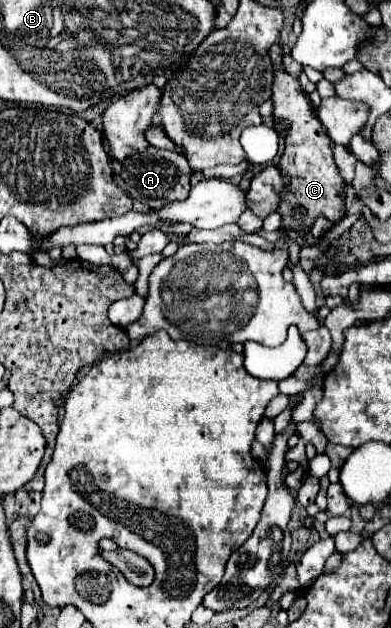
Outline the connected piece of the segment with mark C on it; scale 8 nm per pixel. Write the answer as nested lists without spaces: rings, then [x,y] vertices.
[[[274,44],[274,48],[270,48],[270,60],[274,60],[274,82],[272,82],[272,104],[274,104],[274,112],[272,112],[272,116],[274,116],[276,122],[286,122],[288,124],[286,136],[284,136],[284,152],[282,152],[280,162],[276,166],[280,168],[282,176],[288,176],[288,180],[290,180],[290,184],[286,184],[286,188],[282,190],[282,202],[278,204],[276,212],[282,216],[282,230],[296,232],[308,246],[320,246],[320,242],[324,240],[326,234],[314,238],[314,236],[310,236],[310,228],[312,228],[312,224],[314,224],[314,220],[318,216],[324,216],[334,226],[344,220],[344,216],[346,216],[346,196],[342,194],[342,190],[344,190],[346,182],[340,176],[340,172],[338,172],[338,168],[336,168],[336,164],[332,160],[332,148],[334,148],[332,140],[326,136],[320,120],[316,118],[314,106],[310,104],[306,92],[300,88],[300,82],[286,72],[286,68],[282,64],[282,56],[284,56],[282,44]]]

